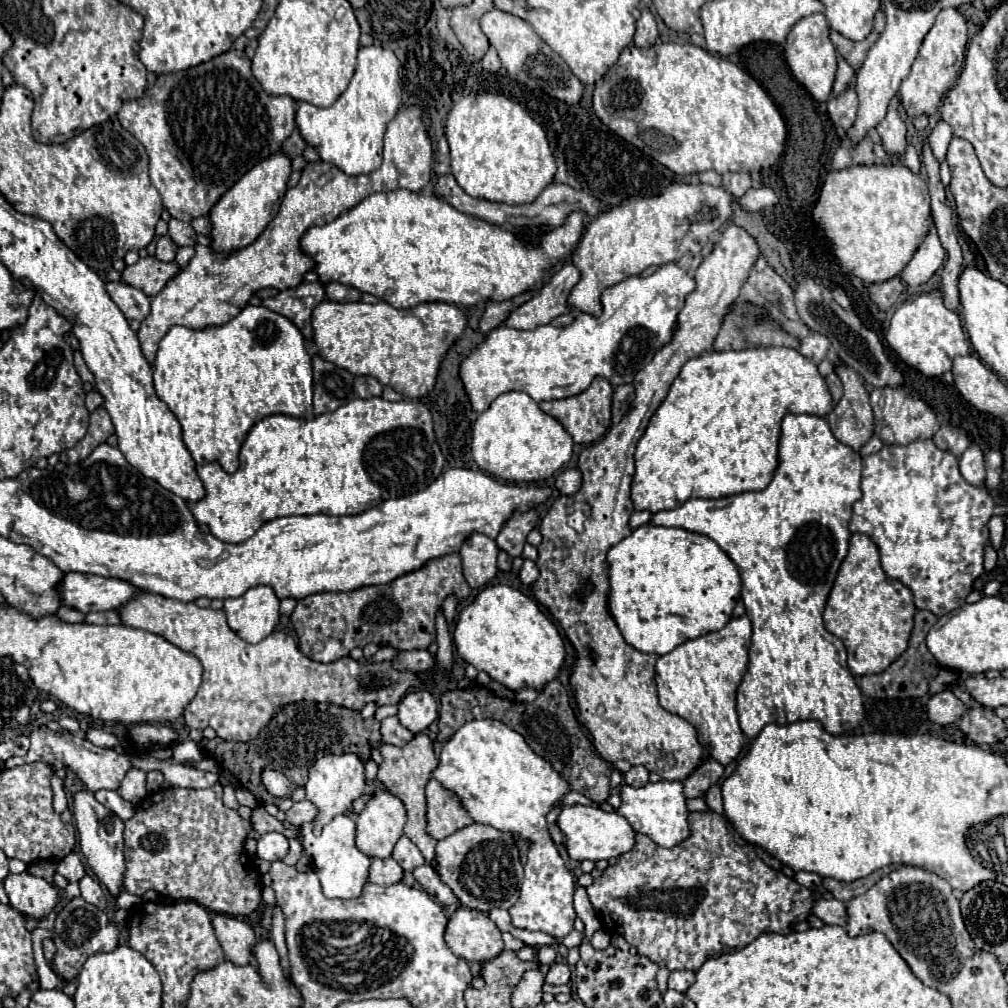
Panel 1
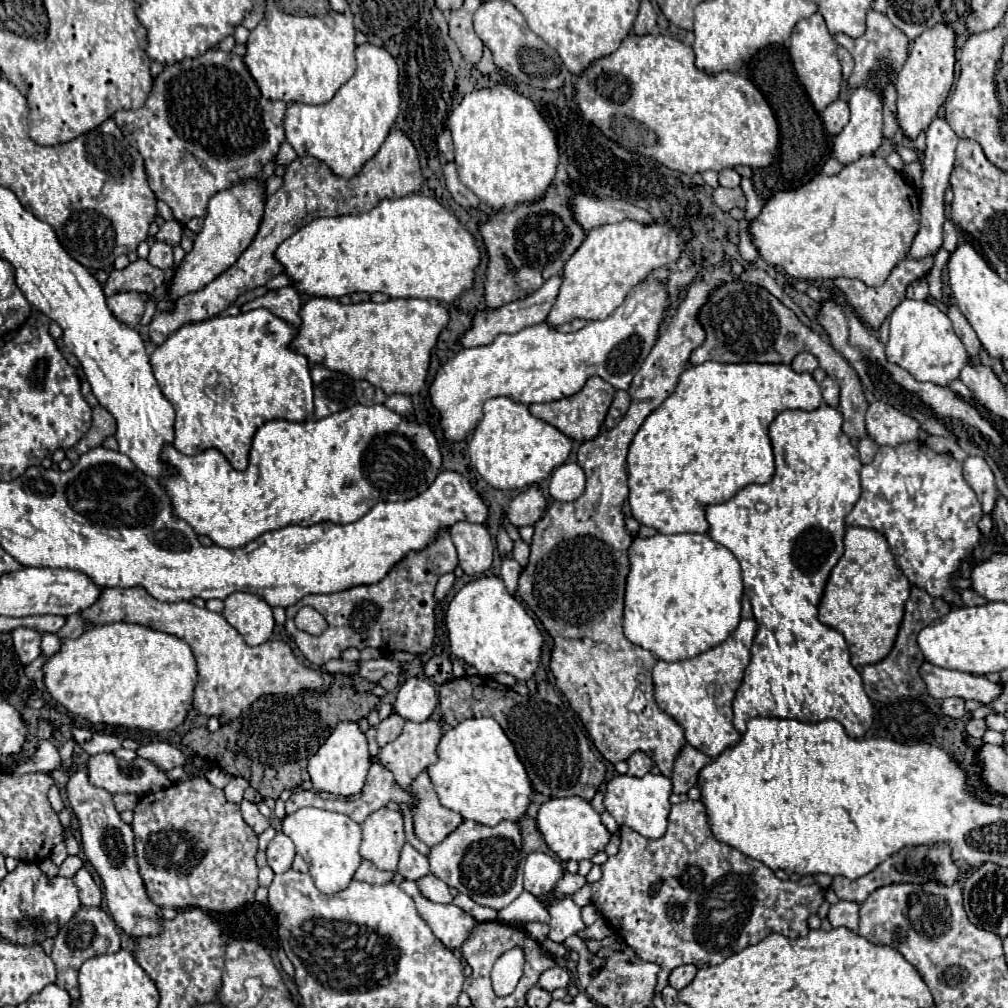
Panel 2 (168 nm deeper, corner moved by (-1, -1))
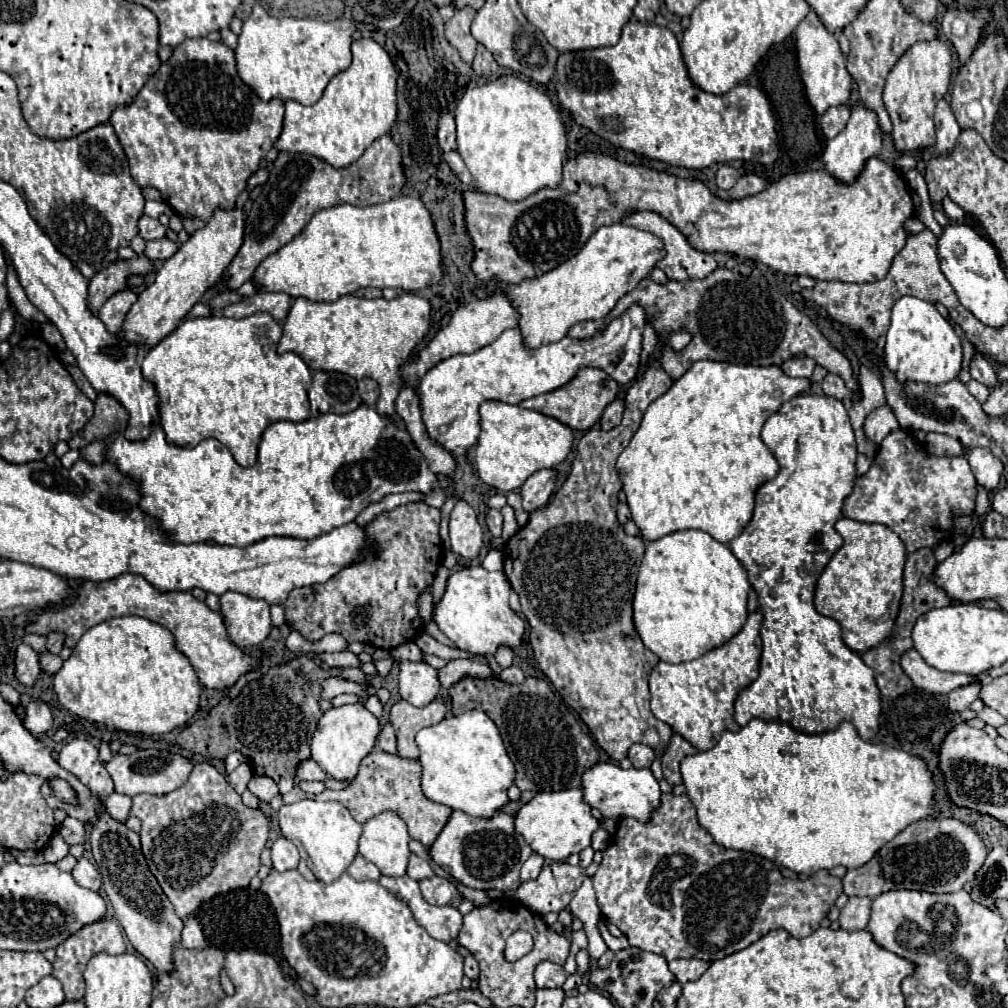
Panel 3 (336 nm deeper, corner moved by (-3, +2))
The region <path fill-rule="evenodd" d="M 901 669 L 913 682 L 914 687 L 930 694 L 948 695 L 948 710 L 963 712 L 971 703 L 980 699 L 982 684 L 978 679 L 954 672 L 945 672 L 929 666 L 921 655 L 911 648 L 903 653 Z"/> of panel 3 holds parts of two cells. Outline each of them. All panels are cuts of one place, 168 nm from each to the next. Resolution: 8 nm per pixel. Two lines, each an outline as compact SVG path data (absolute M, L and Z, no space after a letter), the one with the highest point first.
M911 648L903 653L901 669L913 682L914 687L930 694L950 694L955 688L966 686L974 681L968 674L945 672L929 666L921 655Z
M976 678L972 683L966 684L966 686L955 688L948 694L948 710L960 713L969 709L971 703L980 699L981 688L982 684Z

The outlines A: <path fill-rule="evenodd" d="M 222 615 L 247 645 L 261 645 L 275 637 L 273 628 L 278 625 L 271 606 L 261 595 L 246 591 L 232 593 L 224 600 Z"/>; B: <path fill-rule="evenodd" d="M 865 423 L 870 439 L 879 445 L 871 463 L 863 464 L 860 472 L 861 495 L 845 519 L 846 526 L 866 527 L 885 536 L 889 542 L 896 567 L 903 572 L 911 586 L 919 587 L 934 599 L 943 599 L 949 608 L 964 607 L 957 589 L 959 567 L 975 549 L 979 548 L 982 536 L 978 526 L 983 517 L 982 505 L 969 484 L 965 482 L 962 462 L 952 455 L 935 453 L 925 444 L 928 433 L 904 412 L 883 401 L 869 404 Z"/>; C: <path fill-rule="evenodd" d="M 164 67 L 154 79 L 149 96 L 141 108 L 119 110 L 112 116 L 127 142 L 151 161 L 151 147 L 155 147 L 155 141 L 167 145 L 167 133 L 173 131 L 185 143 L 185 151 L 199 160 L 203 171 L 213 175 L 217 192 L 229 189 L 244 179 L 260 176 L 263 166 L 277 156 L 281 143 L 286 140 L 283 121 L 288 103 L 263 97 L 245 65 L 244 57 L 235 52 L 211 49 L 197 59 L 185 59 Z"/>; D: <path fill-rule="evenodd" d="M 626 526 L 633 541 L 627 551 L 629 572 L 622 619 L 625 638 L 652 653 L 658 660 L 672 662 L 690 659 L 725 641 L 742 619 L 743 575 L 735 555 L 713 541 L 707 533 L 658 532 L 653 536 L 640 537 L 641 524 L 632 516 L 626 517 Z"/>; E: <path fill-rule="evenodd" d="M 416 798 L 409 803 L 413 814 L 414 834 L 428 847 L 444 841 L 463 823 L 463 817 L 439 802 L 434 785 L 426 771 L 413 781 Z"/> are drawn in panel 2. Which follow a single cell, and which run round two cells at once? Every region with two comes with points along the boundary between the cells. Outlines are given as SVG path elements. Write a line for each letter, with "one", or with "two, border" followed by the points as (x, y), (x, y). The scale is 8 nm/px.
A: one
B: two, border (923, 442), (910, 440), (899, 444), (879, 446)
C: one
D: one
E: one

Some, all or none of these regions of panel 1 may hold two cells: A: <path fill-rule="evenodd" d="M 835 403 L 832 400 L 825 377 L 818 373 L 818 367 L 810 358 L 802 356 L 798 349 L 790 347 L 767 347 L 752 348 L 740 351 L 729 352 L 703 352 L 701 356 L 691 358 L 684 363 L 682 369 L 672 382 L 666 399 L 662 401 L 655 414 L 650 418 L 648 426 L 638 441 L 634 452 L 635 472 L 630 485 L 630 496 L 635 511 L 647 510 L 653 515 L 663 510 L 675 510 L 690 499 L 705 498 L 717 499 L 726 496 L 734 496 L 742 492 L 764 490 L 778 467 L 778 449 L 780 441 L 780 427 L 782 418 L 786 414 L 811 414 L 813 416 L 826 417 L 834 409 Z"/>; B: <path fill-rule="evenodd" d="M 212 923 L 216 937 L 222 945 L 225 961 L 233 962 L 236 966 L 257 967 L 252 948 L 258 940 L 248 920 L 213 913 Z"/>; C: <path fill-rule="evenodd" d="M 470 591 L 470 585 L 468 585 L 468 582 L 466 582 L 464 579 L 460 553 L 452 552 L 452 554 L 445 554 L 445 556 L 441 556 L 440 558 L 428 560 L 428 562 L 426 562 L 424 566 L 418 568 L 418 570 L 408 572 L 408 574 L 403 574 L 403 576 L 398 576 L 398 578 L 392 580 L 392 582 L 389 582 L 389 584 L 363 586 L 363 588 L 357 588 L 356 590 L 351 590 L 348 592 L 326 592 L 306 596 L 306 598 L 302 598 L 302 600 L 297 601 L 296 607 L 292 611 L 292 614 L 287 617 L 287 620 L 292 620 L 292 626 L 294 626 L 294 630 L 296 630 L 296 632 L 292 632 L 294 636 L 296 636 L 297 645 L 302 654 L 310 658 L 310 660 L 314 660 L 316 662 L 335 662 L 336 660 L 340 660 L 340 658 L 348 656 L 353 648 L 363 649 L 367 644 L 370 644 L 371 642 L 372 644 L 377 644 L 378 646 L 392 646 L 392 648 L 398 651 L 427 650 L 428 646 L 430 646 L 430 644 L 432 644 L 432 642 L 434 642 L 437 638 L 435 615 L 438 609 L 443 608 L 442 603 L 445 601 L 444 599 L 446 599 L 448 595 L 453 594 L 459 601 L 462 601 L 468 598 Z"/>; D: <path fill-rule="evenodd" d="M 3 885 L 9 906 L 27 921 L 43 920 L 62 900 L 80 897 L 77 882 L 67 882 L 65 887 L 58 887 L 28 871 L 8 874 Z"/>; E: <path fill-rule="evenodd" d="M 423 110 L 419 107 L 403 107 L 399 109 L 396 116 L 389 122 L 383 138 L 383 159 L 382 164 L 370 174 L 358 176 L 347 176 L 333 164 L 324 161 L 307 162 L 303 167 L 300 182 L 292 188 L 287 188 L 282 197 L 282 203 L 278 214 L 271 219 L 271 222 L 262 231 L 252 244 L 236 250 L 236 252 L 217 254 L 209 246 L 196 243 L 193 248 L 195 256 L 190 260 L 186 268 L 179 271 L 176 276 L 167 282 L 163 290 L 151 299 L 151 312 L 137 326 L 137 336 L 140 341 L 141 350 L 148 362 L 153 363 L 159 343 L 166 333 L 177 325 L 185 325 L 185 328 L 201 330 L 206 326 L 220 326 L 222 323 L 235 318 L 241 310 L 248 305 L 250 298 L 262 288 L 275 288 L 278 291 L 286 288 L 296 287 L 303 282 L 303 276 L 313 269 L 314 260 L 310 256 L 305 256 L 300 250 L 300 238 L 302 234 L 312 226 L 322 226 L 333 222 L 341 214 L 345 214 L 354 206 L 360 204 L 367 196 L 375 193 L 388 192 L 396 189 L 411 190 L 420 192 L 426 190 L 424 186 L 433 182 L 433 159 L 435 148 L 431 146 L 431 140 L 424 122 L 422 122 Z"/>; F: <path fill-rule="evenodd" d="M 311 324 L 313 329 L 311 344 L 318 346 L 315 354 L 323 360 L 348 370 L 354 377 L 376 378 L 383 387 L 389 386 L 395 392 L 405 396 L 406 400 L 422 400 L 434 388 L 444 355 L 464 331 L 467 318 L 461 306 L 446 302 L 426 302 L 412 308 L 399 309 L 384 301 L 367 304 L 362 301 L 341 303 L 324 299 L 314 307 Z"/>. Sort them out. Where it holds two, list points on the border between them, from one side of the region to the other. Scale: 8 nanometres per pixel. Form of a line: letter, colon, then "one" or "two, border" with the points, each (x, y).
A: one
B: one
C: one
D: one
E: one
F: one

